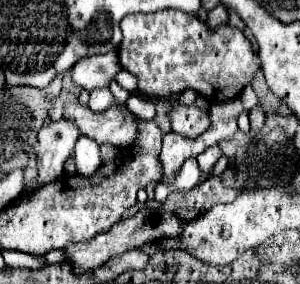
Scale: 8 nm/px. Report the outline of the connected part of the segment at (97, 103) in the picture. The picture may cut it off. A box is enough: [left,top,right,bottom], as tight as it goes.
[88,88,118,110]

